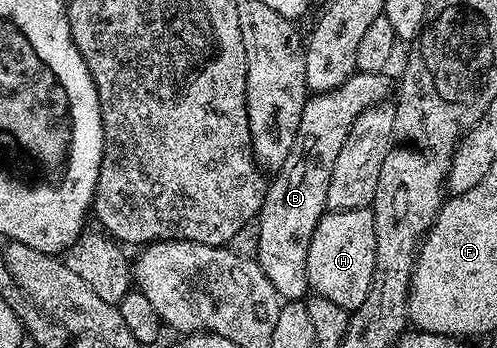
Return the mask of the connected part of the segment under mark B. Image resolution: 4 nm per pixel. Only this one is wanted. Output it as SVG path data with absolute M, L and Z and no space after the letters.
M354 72L339 88L326 94L306 97L301 123L287 160L276 171L277 178L268 183L261 212L255 221L259 228L259 248L255 260L263 268L263 276L271 280L271 288L282 300L301 300L310 293L307 276L307 252L317 220L326 213L327 156L337 155L345 143L349 129L368 106L380 103L389 90L384 73Z

